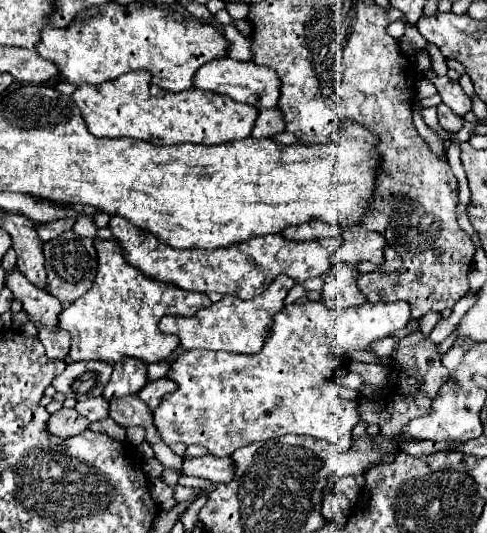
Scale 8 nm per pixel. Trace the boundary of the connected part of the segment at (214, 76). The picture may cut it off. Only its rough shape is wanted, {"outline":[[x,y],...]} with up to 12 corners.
{"outline":[[231,57],[197,69],[193,87],[277,107],[273,69]]}

